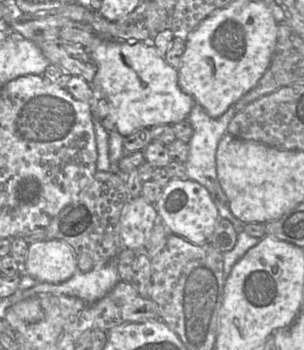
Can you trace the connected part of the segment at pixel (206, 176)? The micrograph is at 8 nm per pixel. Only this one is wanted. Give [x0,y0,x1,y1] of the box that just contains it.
[186,102,245,233]

